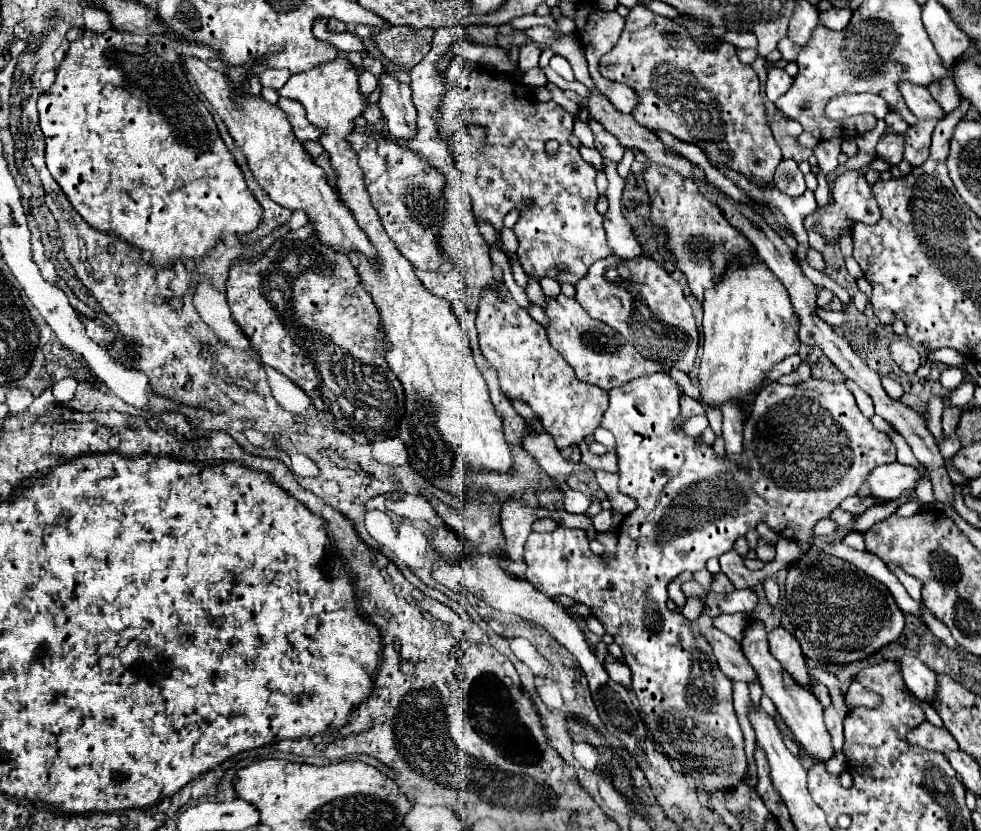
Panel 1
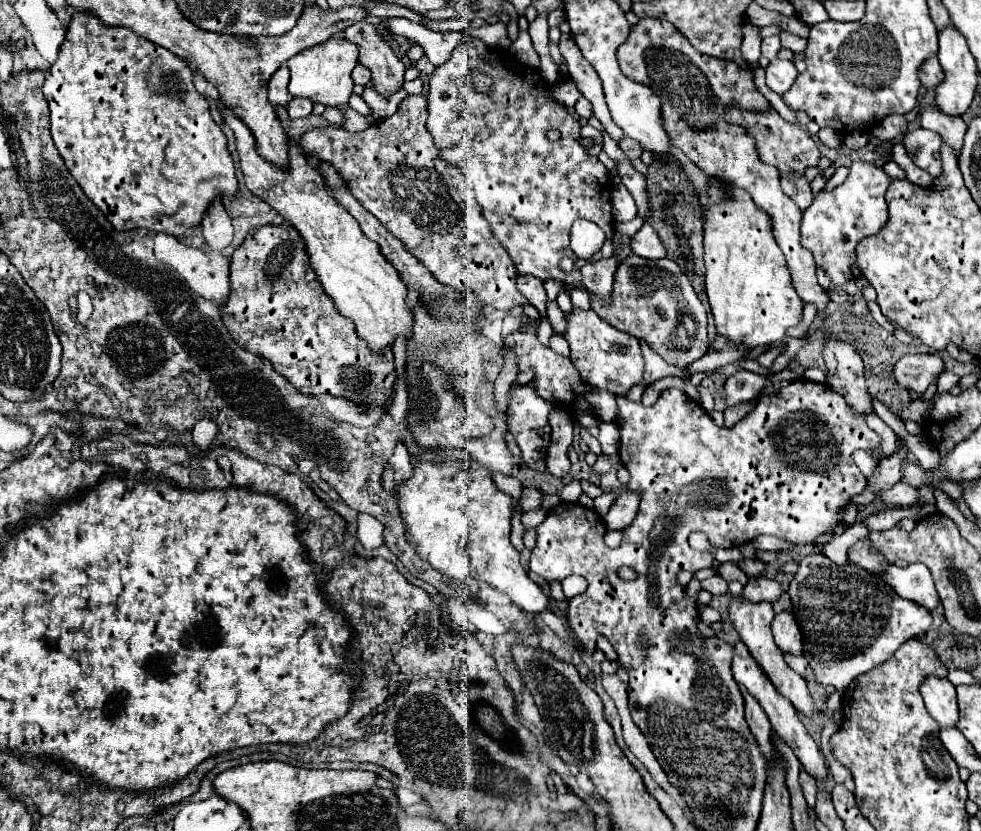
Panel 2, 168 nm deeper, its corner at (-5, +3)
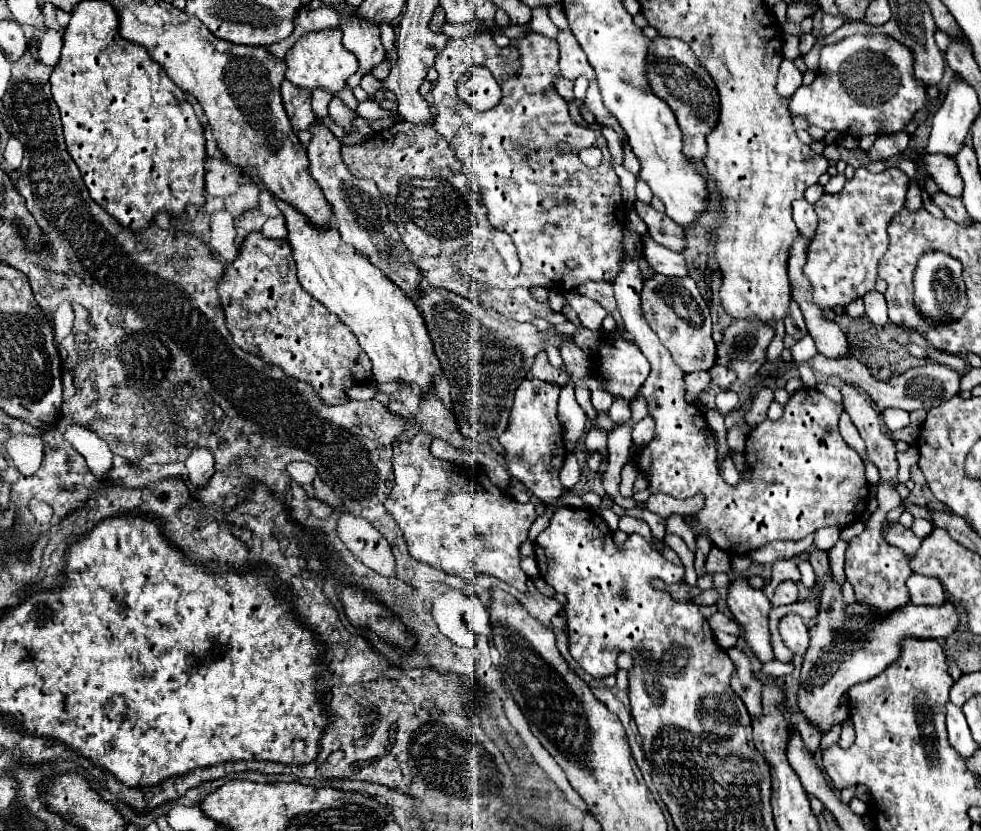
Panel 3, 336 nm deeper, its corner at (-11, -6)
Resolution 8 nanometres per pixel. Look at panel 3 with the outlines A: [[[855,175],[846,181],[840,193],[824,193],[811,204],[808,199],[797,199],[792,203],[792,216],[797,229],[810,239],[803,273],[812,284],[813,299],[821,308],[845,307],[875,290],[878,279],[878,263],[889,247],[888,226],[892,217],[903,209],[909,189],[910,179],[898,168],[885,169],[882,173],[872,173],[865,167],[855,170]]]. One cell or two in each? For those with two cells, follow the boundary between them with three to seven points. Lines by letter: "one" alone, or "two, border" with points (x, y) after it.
A: two, border (814, 204), (817, 226), (810, 239)

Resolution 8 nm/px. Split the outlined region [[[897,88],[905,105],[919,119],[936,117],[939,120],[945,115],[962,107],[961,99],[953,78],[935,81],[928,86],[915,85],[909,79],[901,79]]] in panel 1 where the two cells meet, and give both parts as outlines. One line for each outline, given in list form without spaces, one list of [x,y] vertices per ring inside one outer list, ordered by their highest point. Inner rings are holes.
[[[946,78],[942,81],[935,81],[927,86],[928,92],[932,94],[932,98],[936,101],[945,115],[955,112],[956,108],[962,107],[961,99],[953,78]]]
[[[901,79],[897,88],[905,105],[919,119],[936,117],[939,120],[945,117],[944,111],[933,100],[932,94],[928,92],[927,86],[915,85],[909,79]]]

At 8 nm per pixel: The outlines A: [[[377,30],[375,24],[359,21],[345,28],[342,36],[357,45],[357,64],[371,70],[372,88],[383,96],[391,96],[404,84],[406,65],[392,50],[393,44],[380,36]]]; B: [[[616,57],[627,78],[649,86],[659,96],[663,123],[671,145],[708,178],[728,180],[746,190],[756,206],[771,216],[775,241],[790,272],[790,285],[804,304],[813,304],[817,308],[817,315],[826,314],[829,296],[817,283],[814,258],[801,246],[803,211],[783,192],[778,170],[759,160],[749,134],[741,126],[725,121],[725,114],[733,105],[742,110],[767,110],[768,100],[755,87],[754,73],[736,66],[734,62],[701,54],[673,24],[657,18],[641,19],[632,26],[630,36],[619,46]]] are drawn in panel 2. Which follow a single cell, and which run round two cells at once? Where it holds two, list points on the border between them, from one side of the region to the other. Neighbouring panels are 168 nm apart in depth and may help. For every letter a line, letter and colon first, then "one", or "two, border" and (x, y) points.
A: one
B: one

